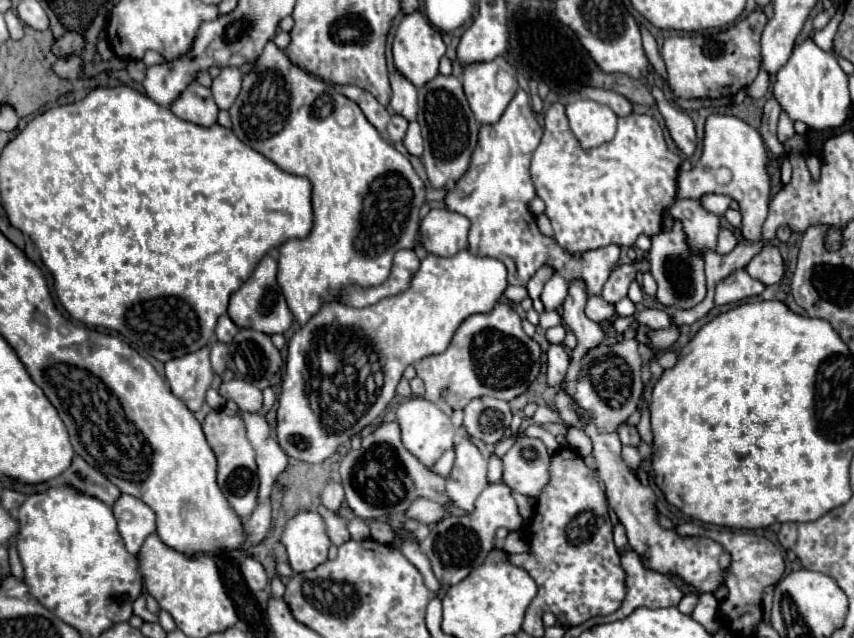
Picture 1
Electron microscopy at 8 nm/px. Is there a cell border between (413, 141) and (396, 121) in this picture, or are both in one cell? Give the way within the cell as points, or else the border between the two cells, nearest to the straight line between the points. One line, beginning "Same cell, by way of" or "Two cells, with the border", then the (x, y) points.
Two cells, with the border (401, 145), (401, 143), (404, 141), (404, 136), (407, 134), (408, 122)

